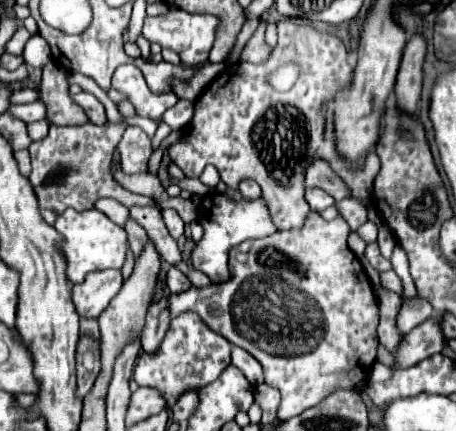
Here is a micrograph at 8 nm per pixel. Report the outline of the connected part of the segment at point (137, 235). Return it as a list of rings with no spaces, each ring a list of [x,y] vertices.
[[[128,217],[128,221],[124,223],[124,229],[126,229],[126,233],[128,233],[130,249],[132,249],[134,257],[138,257],[138,255],[142,253],[144,245],[146,245],[146,239],[148,239],[148,235],[146,235],[146,231],[142,229],[142,225],[138,225],[138,223],[136,223],[132,217]]]

